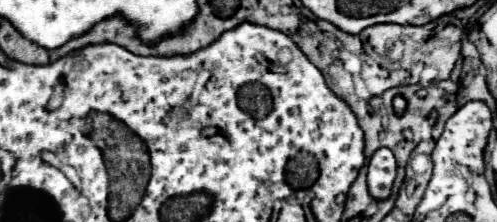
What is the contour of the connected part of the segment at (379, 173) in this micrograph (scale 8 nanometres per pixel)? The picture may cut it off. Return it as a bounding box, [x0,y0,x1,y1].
[367,148,397,200]

